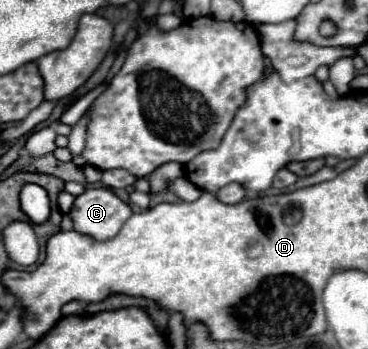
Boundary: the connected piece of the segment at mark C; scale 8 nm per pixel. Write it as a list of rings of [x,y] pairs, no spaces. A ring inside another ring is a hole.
[[[87,188],[81,196],[77,196],[69,216],[73,218],[73,228],[83,232],[83,234],[91,234],[95,240],[107,240],[113,238],[121,226],[125,224],[125,220],[133,214],[131,206],[127,202],[123,202],[113,190],[109,188]]]

